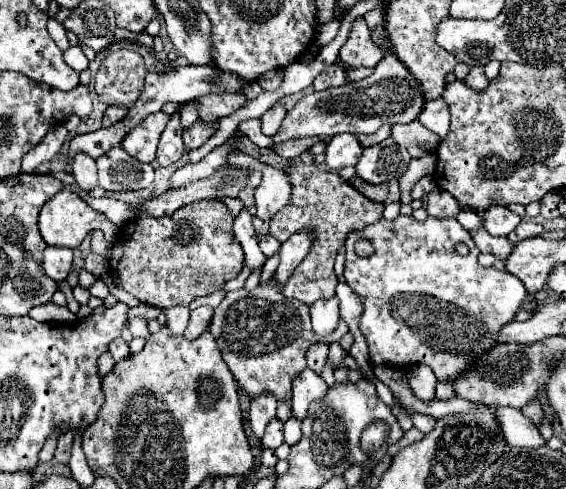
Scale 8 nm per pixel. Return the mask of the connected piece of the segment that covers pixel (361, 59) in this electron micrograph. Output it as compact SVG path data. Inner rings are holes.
M363 17L355 19L351 35L347 43L341 47L339 61L345 69L359 69L359 67L375 67L383 59L383 51L373 43L371 33L363 21Z

